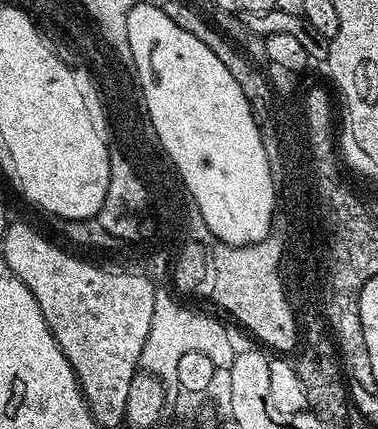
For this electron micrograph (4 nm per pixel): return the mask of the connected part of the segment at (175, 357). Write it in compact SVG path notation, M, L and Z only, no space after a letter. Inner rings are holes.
M162 288L154 291L154 307L152 308L152 328L148 328L148 340L144 340L140 366L143 371L156 376L168 392L178 390L176 367L184 352L208 352L212 356L212 364L219 371L229 371L236 353L236 345L230 334L214 318L201 314L198 310L189 310L177 302L175 295Z

